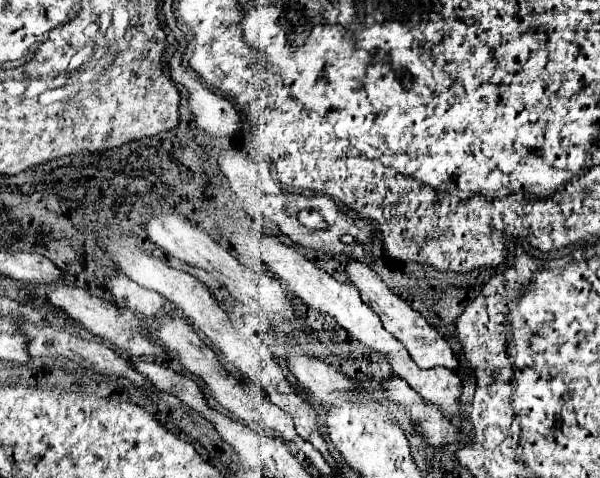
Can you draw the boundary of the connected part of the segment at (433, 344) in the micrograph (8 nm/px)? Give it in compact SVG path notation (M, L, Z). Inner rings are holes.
M347 260L345 274L347 274L349 282L361 292L361 300L363 300L369 308L373 308L373 310L379 314L379 318L383 320L383 326L385 326L395 338L399 338L399 340L403 342L403 346L407 348L407 352L411 354L411 358L417 362L419 368L445 366L445 368L449 368L449 370L457 370L459 362L457 362L457 358L455 358L455 354L453 354L449 342L447 342L433 326L429 326L427 320L425 320L419 312L415 312L401 296L397 296L397 294L377 276L377 272L375 272L371 266L361 264L361 262L357 262L357 260Z

